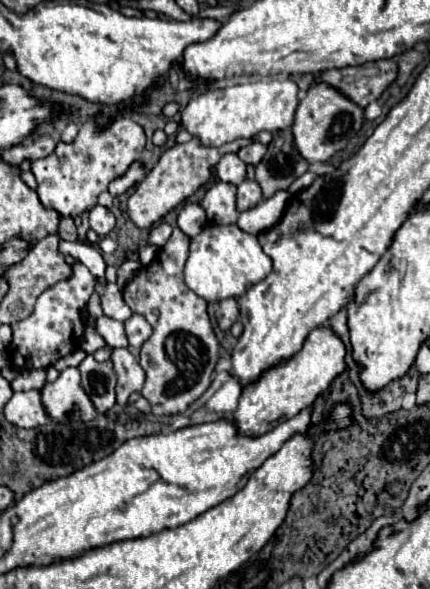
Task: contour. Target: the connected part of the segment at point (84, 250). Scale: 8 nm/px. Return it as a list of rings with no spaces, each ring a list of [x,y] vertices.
[[[65,240],[59,244],[59,250],[61,250],[63,254],[75,256],[81,264],[85,264],[85,266],[95,274],[95,278],[97,278],[99,284],[105,284],[105,282],[107,282],[107,280],[105,280],[105,268],[107,268],[107,264],[105,264],[105,260],[103,260],[103,256],[101,256],[99,250],[95,250],[95,248],[87,246],[87,244],[65,242]]]

